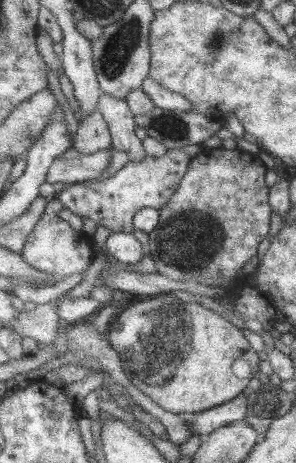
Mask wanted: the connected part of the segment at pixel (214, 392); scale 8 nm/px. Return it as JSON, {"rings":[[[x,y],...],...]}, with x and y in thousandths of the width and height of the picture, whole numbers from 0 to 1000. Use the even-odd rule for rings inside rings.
{"rings":[[[588,633],[547,635],[503,650],[470,650],[422,670],[382,695],[368,734],[378,734],[382,749],[405,758],[419,797],[432,801],[459,834],[547,881],[611,896],[676,892],[774,868],[811,853],[878,801],[875,767],[831,734],[814,711],[736,676],[669,654],[628,654]],[[794,780],[838,784],[838,814],[804,814],[804,806],[791,801]]]}

